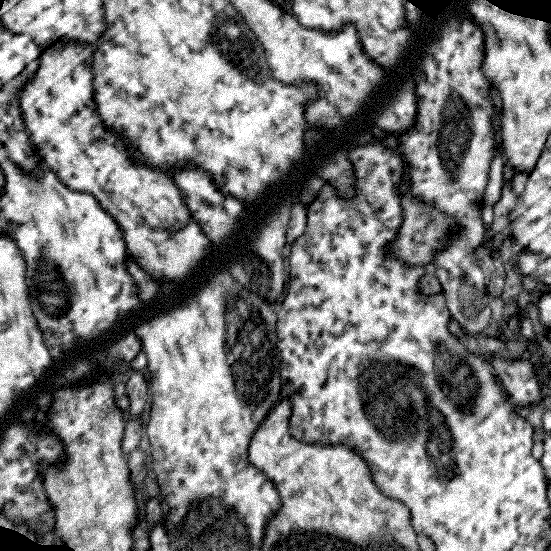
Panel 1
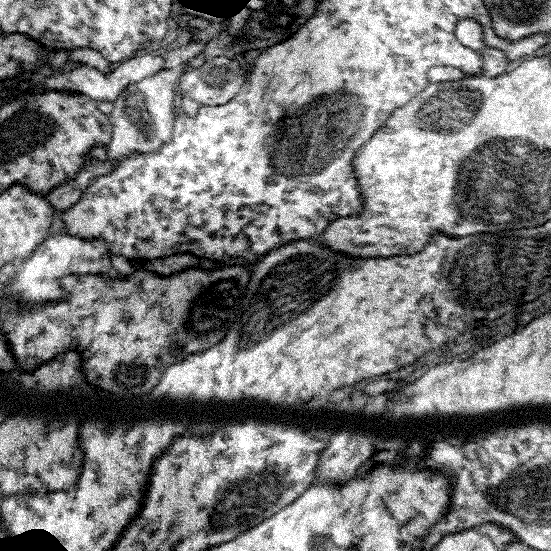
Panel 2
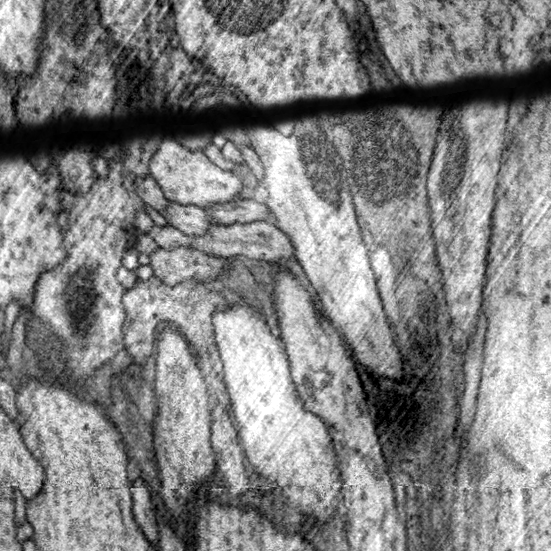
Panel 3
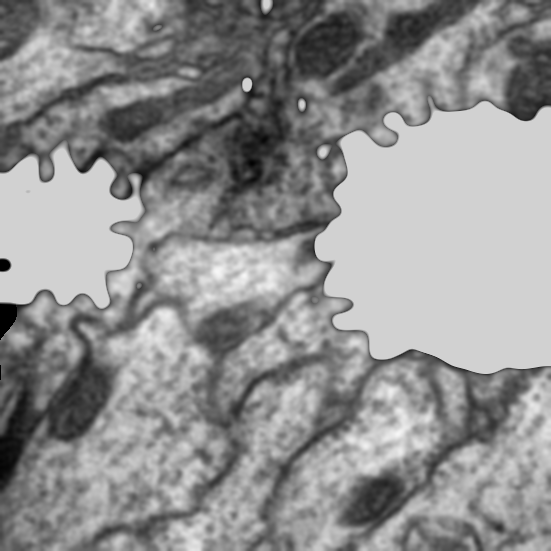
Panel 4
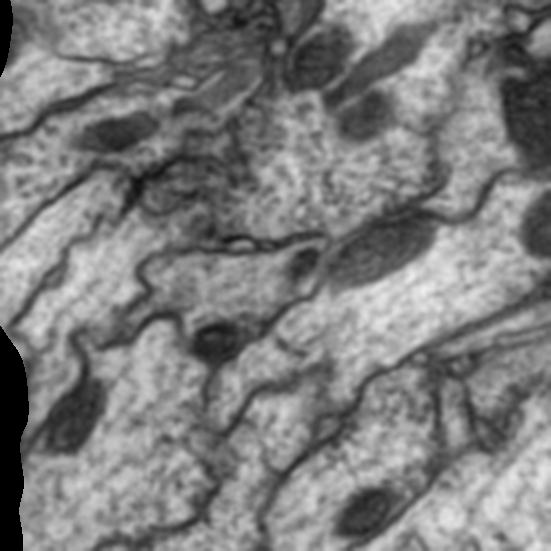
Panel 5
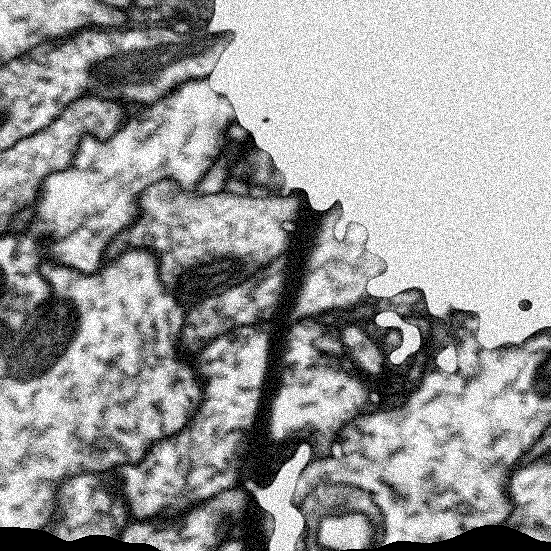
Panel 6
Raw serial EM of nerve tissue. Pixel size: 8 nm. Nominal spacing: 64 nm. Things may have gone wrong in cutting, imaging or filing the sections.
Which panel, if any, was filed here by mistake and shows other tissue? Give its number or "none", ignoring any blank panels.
3

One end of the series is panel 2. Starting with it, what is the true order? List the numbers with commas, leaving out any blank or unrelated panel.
2, 1, 5, 4, 6

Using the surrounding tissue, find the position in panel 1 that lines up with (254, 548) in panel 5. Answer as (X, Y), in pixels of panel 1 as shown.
(58, 176)

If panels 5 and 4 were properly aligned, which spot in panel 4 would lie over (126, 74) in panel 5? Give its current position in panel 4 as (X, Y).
(128, 63)

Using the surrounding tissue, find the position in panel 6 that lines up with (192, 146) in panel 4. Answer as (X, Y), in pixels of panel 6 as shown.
(173, 100)

